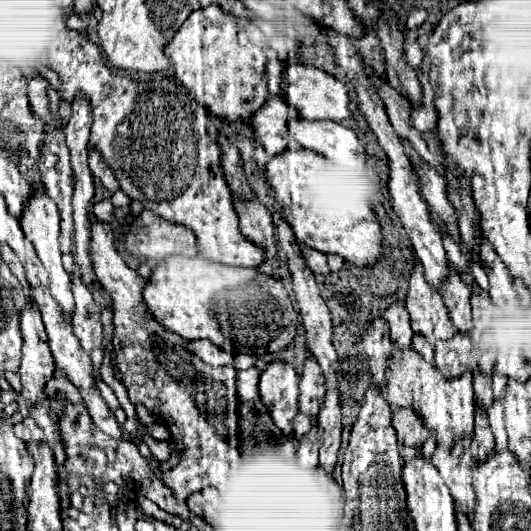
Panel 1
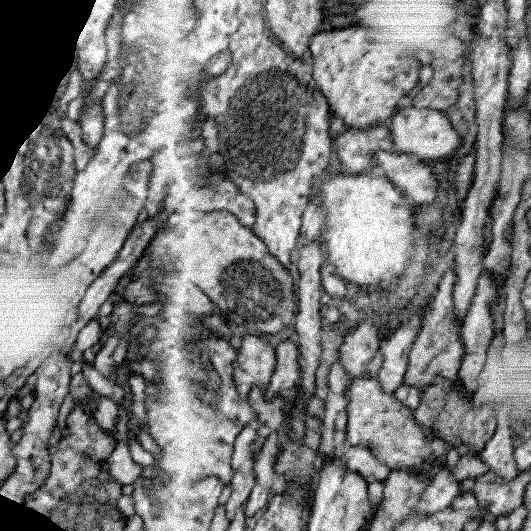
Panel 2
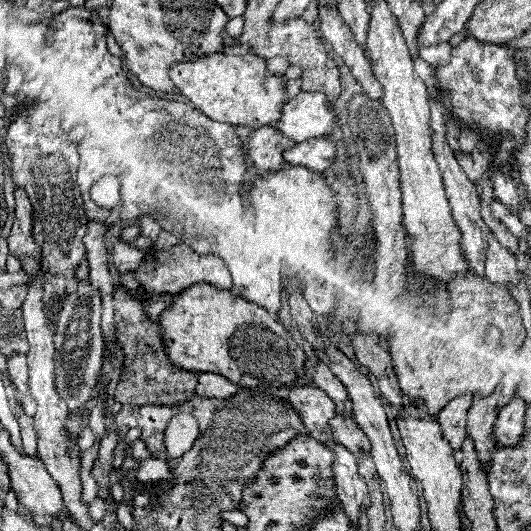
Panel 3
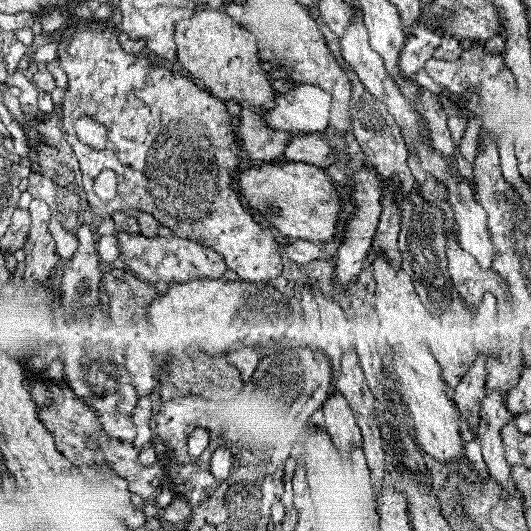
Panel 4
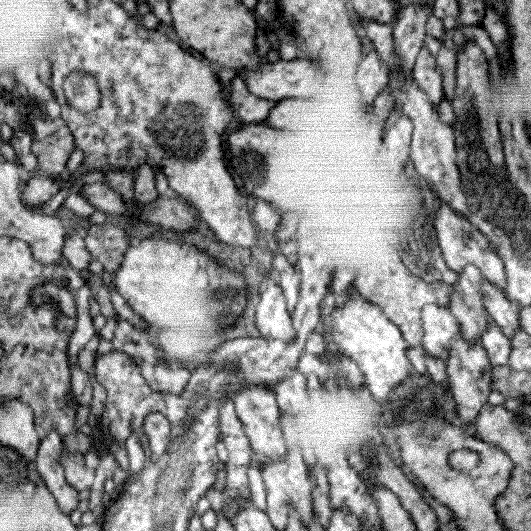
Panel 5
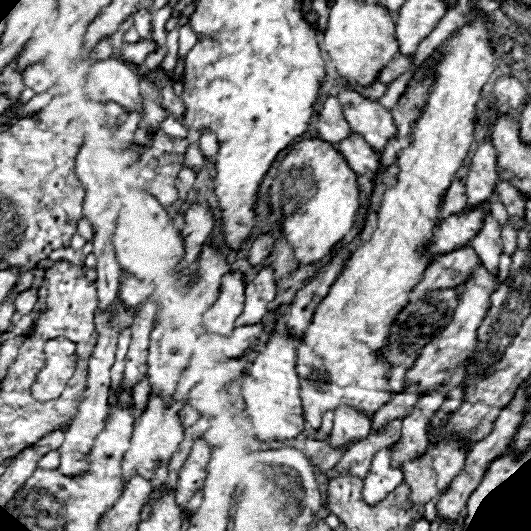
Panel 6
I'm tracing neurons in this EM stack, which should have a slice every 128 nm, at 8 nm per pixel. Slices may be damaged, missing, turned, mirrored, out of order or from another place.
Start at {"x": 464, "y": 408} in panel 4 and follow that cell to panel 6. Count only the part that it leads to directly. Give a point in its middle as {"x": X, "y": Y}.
{"x": 351, "y": 424}

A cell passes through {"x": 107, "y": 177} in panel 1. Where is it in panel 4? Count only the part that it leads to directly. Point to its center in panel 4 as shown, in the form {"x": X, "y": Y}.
{"x": 148, "y": 225}

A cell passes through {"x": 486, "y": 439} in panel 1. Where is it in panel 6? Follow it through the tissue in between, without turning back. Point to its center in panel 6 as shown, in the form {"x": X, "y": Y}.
{"x": 383, "y": 477}

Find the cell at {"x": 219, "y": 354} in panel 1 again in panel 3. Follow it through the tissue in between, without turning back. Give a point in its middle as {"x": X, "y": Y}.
{"x": 213, "y": 385}

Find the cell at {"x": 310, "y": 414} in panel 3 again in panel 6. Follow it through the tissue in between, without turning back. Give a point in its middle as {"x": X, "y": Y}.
{"x": 219, "y": 319}

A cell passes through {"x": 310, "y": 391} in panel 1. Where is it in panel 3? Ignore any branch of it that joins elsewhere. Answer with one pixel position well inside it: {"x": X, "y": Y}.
{"x": 326, "y": 380}

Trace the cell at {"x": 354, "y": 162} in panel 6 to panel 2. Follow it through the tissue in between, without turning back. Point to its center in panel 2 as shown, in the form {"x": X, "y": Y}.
{"x": 408, "y": 172}

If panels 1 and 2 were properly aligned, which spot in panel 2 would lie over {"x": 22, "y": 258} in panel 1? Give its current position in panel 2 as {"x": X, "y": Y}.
{"x": 97, "y": 179}

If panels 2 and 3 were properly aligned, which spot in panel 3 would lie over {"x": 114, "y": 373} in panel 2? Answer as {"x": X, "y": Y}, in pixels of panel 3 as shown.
{"x": 163, "y": 474}

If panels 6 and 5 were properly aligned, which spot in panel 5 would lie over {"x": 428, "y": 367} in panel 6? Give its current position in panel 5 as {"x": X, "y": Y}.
{"x": 451, "y": 225}

